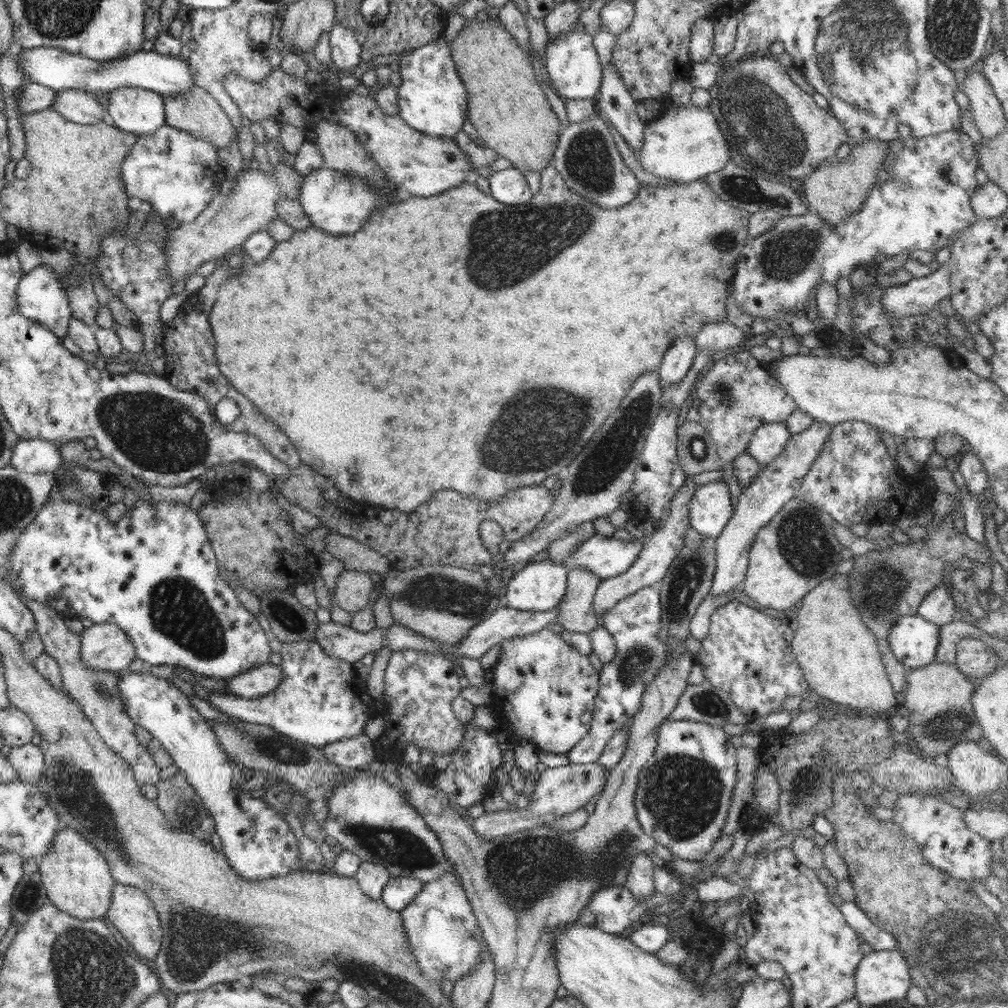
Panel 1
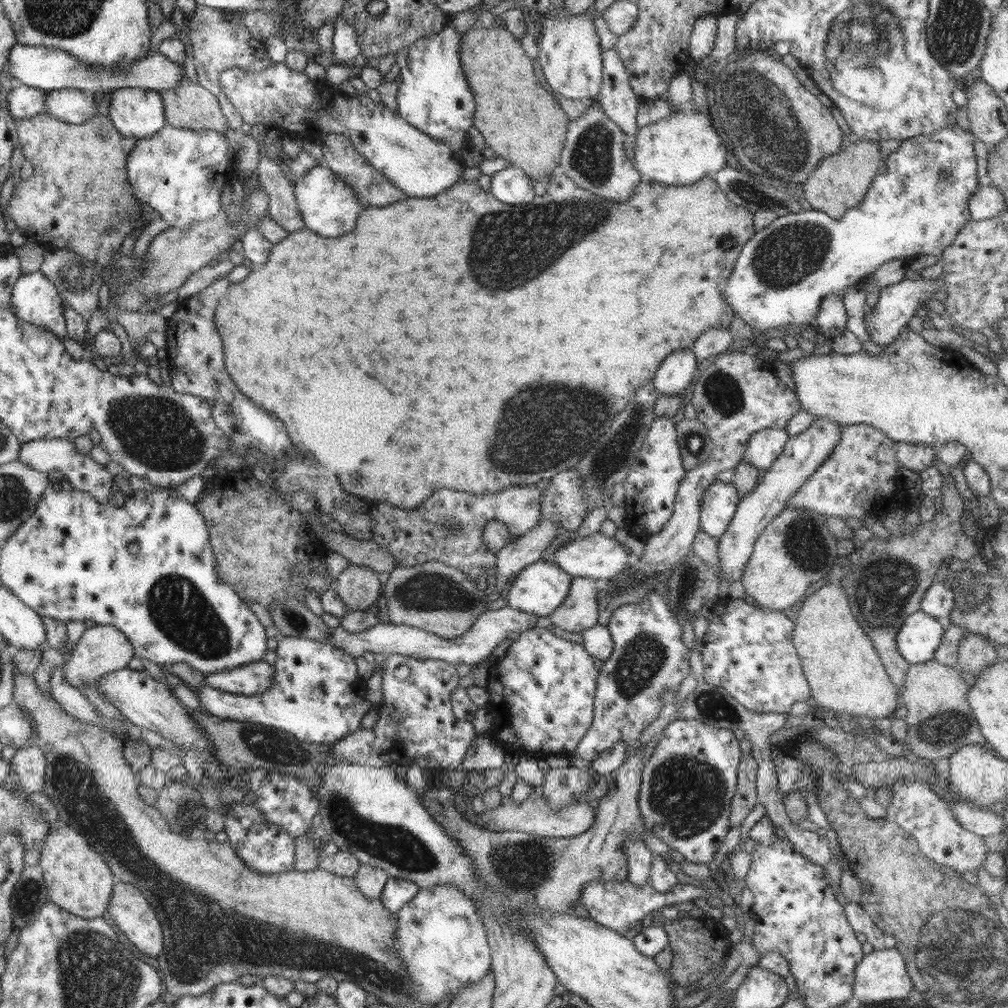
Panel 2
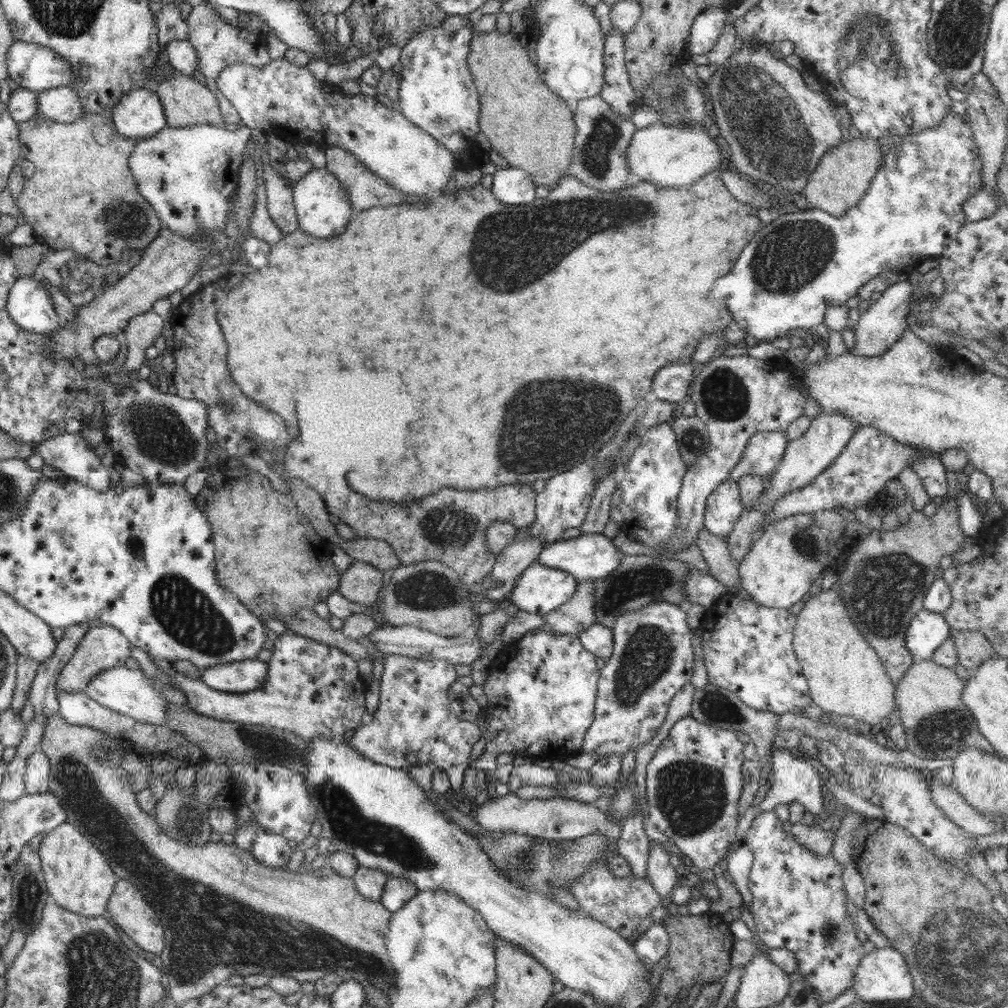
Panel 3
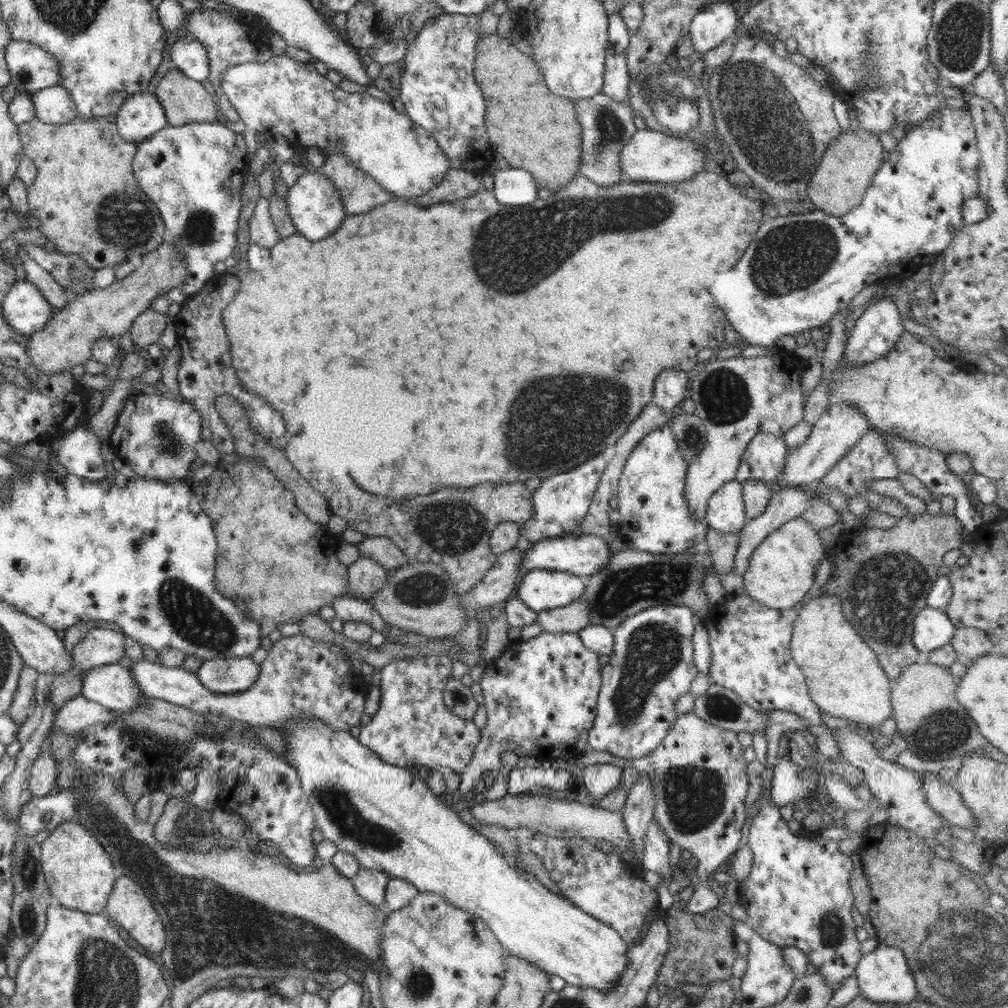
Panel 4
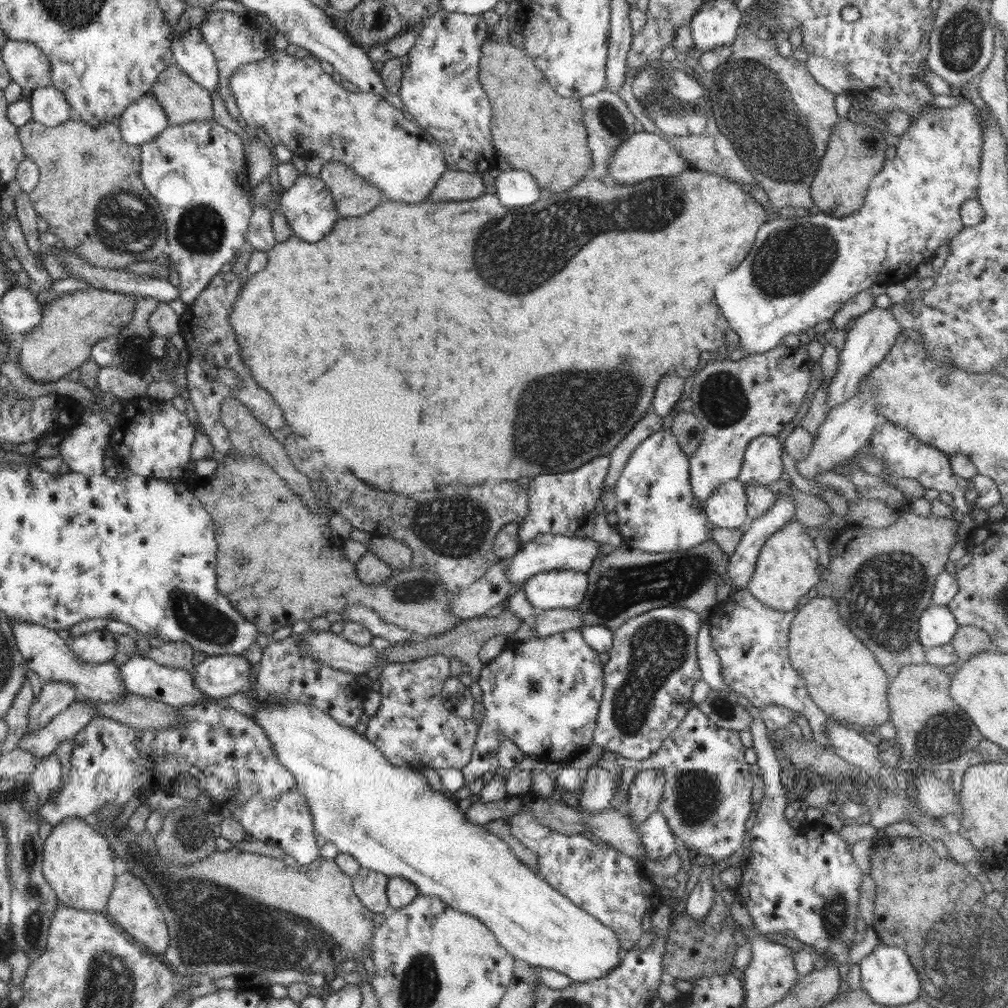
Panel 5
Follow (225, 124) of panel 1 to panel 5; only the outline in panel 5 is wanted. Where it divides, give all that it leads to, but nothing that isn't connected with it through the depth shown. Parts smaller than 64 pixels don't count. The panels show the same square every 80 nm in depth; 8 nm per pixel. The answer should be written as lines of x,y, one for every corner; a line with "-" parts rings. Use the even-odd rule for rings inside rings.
175,64
158,75
150,95
160,103
171,126
213,119
211,92

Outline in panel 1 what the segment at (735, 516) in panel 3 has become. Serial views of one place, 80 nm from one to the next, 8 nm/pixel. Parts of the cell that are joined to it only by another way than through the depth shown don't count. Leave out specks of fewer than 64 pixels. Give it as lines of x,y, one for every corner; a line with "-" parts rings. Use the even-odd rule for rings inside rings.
709,477
690,499
690,526
706,537
717,537
732,515
728,487
718,477

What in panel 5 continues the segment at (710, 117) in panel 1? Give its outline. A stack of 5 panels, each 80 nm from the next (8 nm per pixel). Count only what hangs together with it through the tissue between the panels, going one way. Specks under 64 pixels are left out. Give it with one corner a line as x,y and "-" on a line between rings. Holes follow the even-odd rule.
646,131
635,132
626,140
609,160
608,178
611,184
637,185
640,182
657,177
672,177
682,175
686,169
692,168
679,152
671,148
662,137

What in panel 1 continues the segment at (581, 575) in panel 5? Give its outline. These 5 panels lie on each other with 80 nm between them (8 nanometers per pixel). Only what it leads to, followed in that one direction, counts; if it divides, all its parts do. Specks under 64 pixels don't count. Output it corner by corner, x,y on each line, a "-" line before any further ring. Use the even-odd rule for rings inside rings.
552,561
530,563
522,570
506,576
507,587
504,603
509,608
520,611
546,612
557,608
564,598
567,588
568,567

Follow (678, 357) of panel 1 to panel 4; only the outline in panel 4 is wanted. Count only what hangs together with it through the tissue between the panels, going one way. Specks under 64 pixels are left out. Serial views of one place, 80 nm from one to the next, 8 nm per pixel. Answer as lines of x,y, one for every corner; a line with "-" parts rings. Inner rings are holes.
663,370
656,378
652,401
670,414
680,402
688,397
686,388
690,376
683,370

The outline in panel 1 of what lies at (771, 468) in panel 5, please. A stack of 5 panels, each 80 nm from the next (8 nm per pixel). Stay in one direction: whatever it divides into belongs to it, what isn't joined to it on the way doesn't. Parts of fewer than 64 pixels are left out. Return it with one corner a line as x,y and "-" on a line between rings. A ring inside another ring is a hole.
783,422
763,424
754,431
746,451
764,467
782,452
791,435

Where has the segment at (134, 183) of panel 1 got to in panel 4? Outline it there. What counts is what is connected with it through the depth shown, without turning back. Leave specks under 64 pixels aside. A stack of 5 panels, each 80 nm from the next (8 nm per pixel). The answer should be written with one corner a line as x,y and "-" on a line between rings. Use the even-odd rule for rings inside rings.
193,123
188,125
183,125
180,127
167,126
162,131
156,132
156,134
150,136
150,139
144,140
144,142
137,144
136,156
132,161
132,168
134,168
134,177
138,181
138,185
144,194
152,200
152,202
158,208
161,219
163,220
165,226
164,240
167,243
172,243
176,246
176,250
184,256
186,260
187,271
185,276
185,283
181,286
183,294
186,299
194,296
198,292
203,292
205,284
212,278
214,278
218,273
214,270
214,264
216,262
222,262
232,254
232,251
236,246
238,246
238,239
236,236
238,230
238,217
240,216
240,211
242,210
241,194
244,192
242,184
244,184
244,176
248,174
249,168
248,150
245,144
245,140
242,134
236,134
235,131
230,130
226,126
217,123

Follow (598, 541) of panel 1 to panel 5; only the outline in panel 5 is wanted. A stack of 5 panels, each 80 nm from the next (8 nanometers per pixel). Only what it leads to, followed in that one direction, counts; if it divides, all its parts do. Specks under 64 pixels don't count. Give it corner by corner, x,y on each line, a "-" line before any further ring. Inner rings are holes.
540,534
534,540
522,544
520,549
507,561
506,576
511,584
523,584
530,577
551,570
571,570
588,572
593,560
599,555
600,544
595,540
580,537
569,537
557,534

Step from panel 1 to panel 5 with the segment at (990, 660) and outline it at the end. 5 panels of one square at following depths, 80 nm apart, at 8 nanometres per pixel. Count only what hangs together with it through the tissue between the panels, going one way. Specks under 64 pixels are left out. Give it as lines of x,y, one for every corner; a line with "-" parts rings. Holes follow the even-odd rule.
973,625
959,626
954,638
949,643
957,653
959,664
966,663
974,655
995,649
990,636

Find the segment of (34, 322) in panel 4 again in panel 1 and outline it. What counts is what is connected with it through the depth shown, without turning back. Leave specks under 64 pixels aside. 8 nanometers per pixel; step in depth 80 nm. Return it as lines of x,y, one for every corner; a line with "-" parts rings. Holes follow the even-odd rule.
38,265
30,272
24,273
16,291
19,311
34,322
43,324
46,329
51,330
57,337
67,335
69,320
72,316
71,306
67,292
64,290
58,275
51,271
46,265

